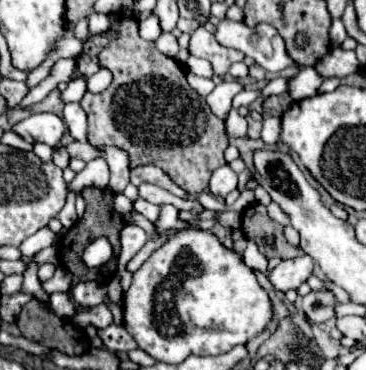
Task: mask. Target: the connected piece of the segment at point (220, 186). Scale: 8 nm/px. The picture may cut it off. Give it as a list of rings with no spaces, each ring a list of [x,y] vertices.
[[[227,164],[213,172],[211,182],[209,182],[209,190],[211,190],[213,196],[225,198],[235,188],[237,188],[237,174]]]

